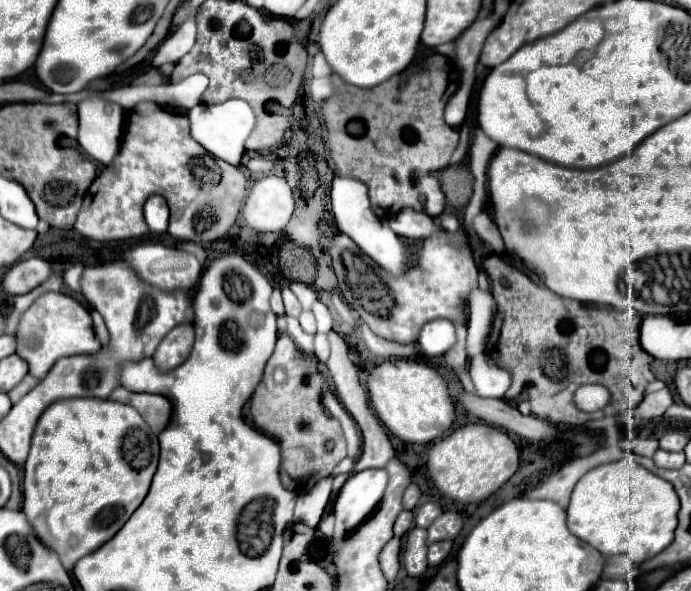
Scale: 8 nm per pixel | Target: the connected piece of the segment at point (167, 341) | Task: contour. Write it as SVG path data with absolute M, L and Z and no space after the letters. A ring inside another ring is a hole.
M179 324L175 326L159 344L153 360L161 370L173 370L179 364L183 364L191 352L193 346L193 326L191 324Z

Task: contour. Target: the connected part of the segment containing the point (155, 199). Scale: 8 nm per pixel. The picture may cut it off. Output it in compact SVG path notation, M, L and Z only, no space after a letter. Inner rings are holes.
M149 196L143 210L145 210L145 222L151 232L155 232L155 234L167 232L169 208L167 208L167 202L163 196Z

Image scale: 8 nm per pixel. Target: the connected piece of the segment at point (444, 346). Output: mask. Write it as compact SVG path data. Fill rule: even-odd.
M447 318L431 320L421 328L417 342L425 356L441 356L455 344L455 326Z

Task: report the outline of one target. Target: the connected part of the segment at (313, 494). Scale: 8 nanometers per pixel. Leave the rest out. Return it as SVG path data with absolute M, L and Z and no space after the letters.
M323 478L311 490L301 492L295 504L295 522L303 522L309 528L317 528L329 502L329 496L331 496L331 478Z

